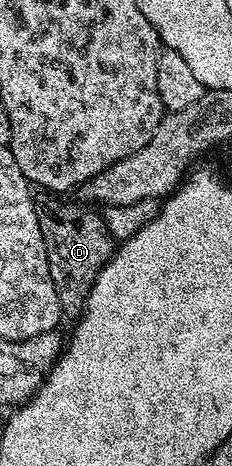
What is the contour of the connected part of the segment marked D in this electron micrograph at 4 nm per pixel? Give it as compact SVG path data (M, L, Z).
M40 194L35 197L38 227L46 242L46 262L50 262L50 278L54 278L54 290L58 290L60 311L65 317L79 317L84 303L106 263L114 251L114 239L108 232L103 215L95 207L83 203L63 204L56 194Z

